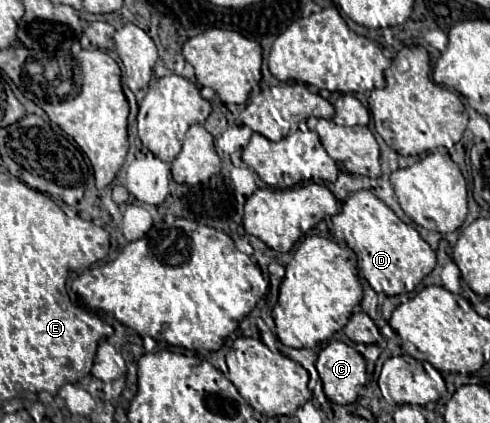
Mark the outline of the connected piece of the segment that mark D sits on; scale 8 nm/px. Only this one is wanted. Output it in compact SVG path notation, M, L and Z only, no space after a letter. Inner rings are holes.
M358 190L350 194L342 202L342 208L332 222L336 230L342 230L346 244L356 252L358 268L376 292L384 292L386 296L412 292L436 266L436 256L428 242L424 242L412 226L404 224L370 190Z

